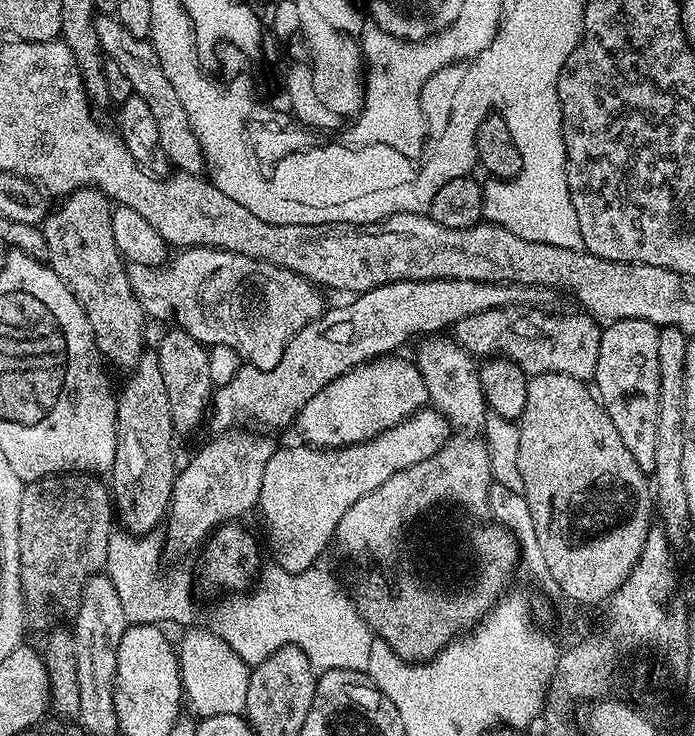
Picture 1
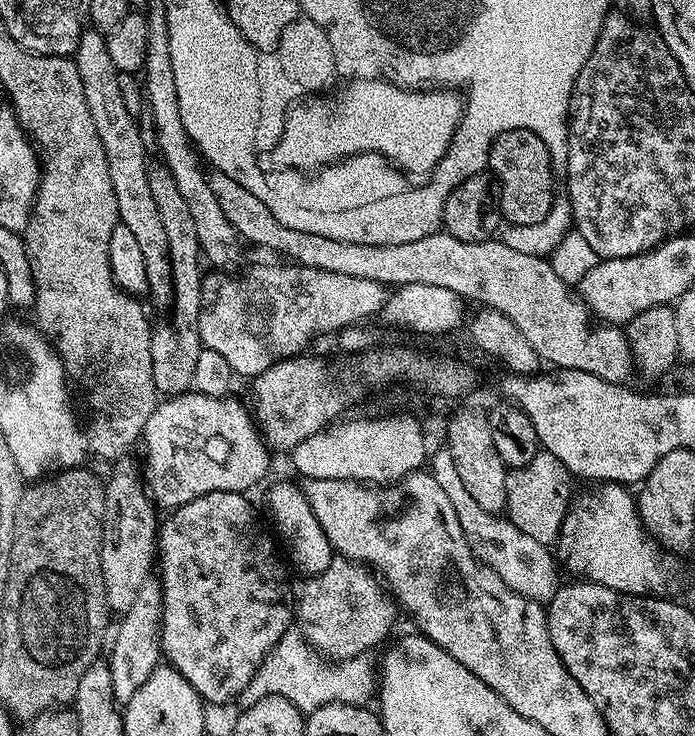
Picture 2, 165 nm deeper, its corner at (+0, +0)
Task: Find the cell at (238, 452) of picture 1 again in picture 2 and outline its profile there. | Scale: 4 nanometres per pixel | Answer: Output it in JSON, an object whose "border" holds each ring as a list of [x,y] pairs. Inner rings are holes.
{"border":[[[150,578],[142,582],[142,590],[138,590],[138,598],[134,598],[134,606],[119,617],[120,625],[116,628],[116,637],[111,637],[107,649],[106,663],[110,670],[110,682],[114,682],[114,698],[117,705],[123,706],[134,696],[138,686],[146,682],[162,660],[160,651],[160,623],[162,622],[162,594],[160,581]]]}

